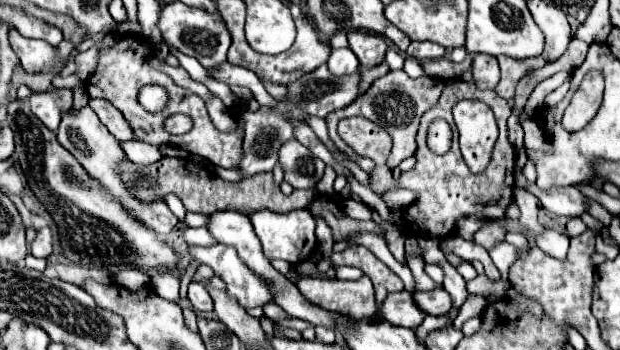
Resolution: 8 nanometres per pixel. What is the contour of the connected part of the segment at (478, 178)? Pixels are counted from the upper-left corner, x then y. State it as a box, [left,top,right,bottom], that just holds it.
[399,81,515,239]

